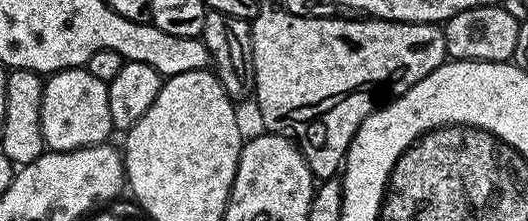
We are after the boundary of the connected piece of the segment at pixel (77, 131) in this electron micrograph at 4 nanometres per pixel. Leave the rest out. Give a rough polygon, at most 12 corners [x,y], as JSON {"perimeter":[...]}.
{"perimeter":[[85,67],[44,80],[46,148],[74,151],[114,134],[109,84]]}

